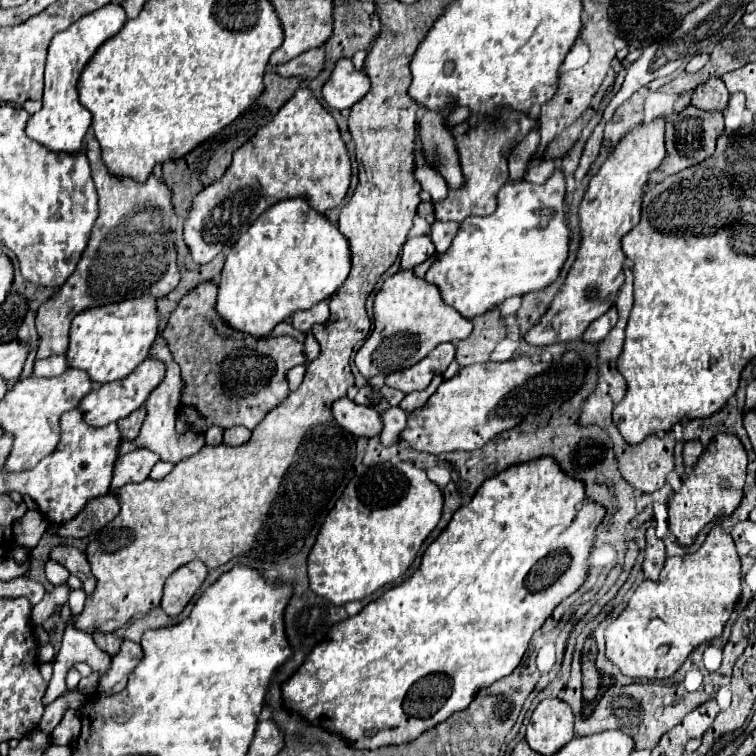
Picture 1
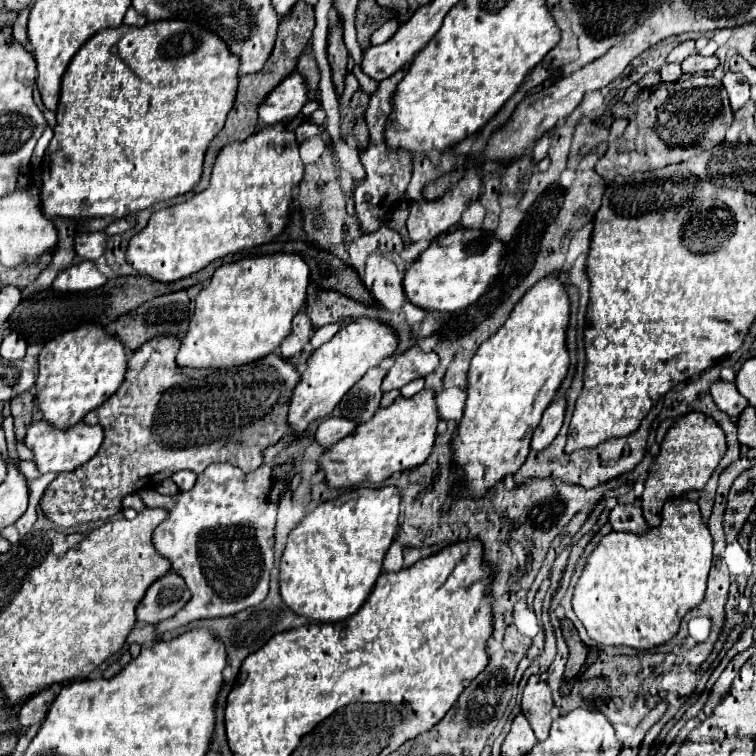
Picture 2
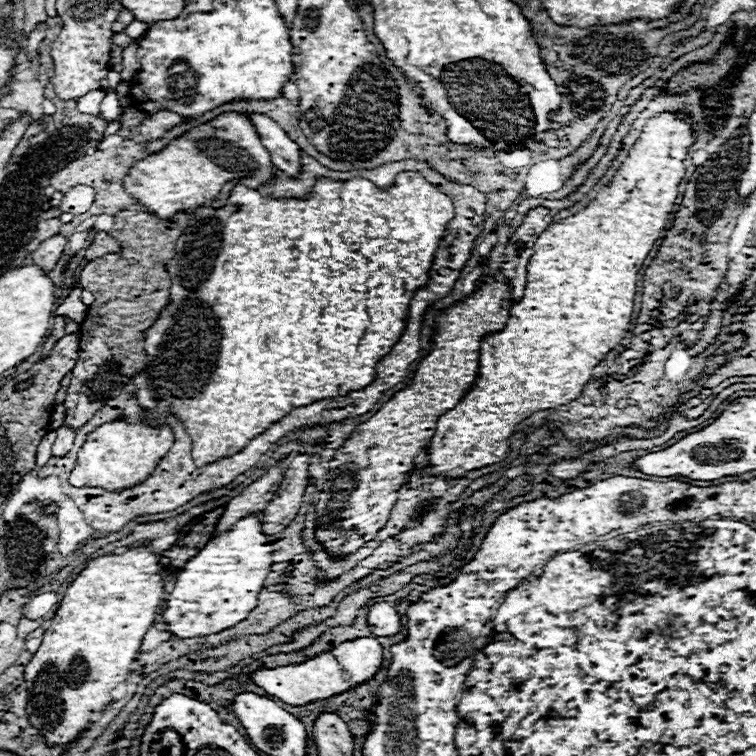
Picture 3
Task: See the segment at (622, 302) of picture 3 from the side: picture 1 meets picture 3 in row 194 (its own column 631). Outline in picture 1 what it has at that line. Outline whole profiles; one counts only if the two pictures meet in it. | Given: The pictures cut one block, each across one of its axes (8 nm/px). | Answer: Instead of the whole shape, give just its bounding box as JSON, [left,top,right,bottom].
[604,524,742,678]

